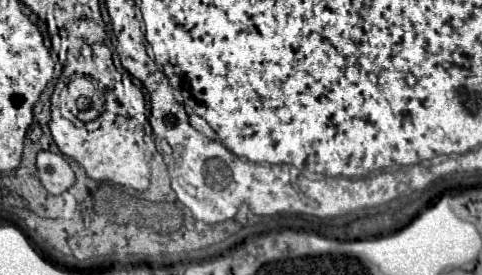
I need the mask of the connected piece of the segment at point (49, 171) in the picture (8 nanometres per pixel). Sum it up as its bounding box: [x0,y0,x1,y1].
[37,151,75,195]

